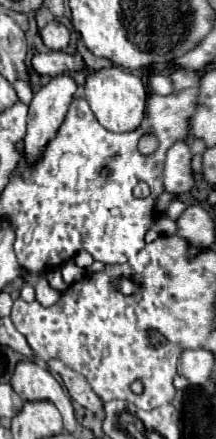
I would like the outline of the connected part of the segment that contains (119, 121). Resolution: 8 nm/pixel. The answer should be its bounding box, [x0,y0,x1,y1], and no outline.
[85,67,147,133]

